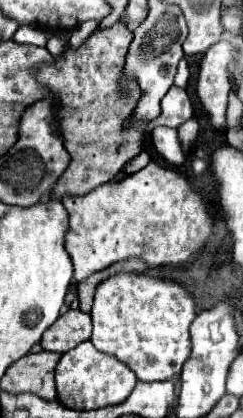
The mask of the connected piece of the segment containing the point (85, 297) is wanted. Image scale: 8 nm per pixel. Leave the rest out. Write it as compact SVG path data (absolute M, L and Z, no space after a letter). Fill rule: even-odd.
M129 259L129 261L115 263L115 265L111 265L111 267L103 269L103 271L99 271L99 273L95 273L95 275L91 275L89 279L81 281L81 283L77 285L77 295L79 295L79 301L81 301L79 309L89 313L91 307L93 307L93 297L95 297L95 289L97 289L97 285L99 285L101 281L105 281L107 277L115 275L115 273L125 273L125 271L127 271L127 263L137 263L137 259Z

